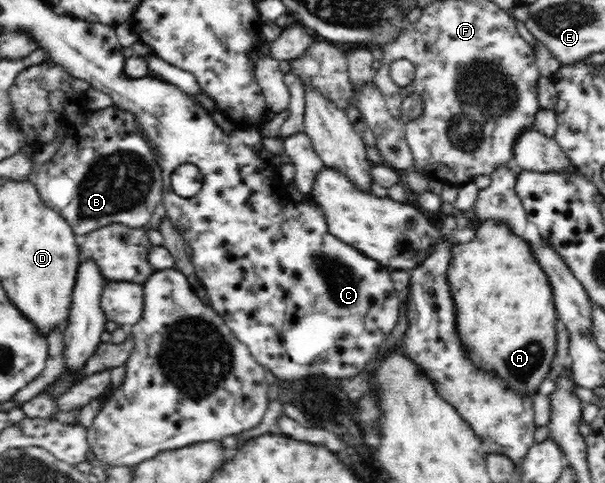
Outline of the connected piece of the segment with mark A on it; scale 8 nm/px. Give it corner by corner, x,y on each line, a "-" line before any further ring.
486,219
484,225
478,227
476,237
470,243
456,244
453,247
452,259
446,272
449,282
450,291
454,291
454,307
458,307
458,331
462,331
461,343
466,343
465,351
470,351
470,355
474,355
474,363
478,363
478,367
486,367
485,371
493,371
495,375
502,375
502,380
506,379
506,384
510,383
510,388
516,389
518,392
529,392
529,395
536,395
540,390
540,385
549,377
552,363
554,363
554,355
556,355
556,330
559,326
558,314
555,303
552,301
552,287
548,276
545,274
544,268
537,262
536,256
533,255
531,245
524,241
523,237
514,235
512,227
504,220

